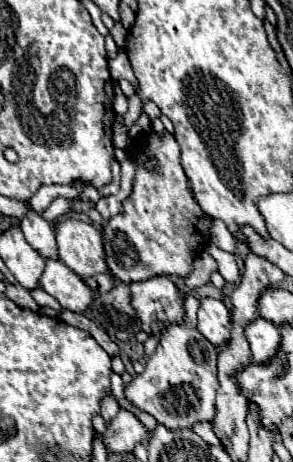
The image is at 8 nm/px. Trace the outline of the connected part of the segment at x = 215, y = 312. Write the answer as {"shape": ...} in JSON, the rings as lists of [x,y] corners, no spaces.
{"shape":[[[203,298],[199,306],[197,328],[215,348],[225,348],[231,338],[231,320],[227,306],[215,298]]]}

